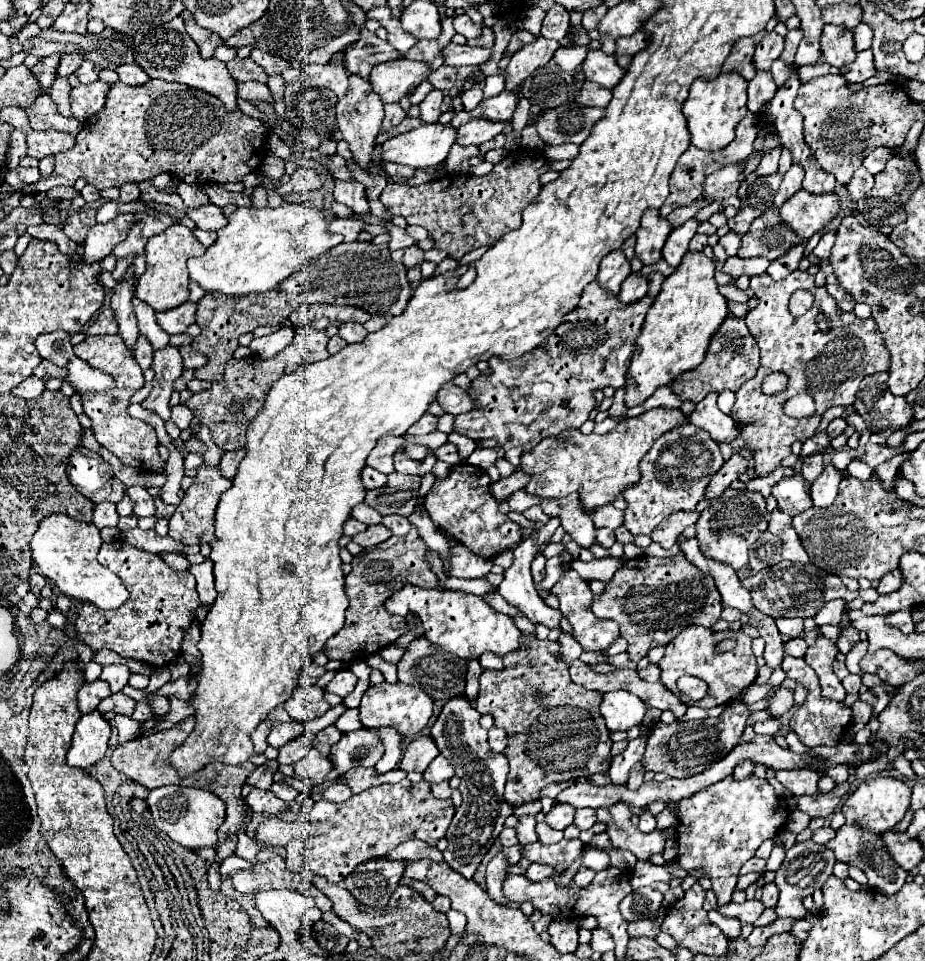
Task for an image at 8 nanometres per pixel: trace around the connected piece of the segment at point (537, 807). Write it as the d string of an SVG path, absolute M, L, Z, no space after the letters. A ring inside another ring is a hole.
M539 800L523 804L522 806L516 807L515 810L513 810L513 814L517 818L521 818L523 814L533 814L533 816L535 816L537 812L541 812L541 802L539 802Z

